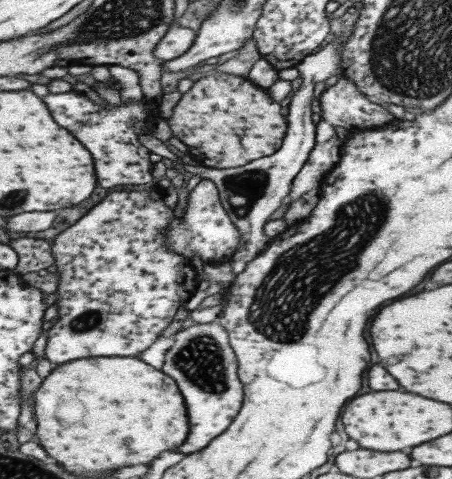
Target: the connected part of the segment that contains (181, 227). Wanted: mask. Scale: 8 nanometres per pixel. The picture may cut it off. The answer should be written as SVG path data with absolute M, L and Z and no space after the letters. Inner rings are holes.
M201 180L192 191L189 192L187 207L182 217L174 219L170 223L166 242L170 250L176 254L182 254L182 258L191 261L199 256L205 264L229 262L242 240L242 233L238 225L232 221L228 211L222 204L219 188L212 180Z

